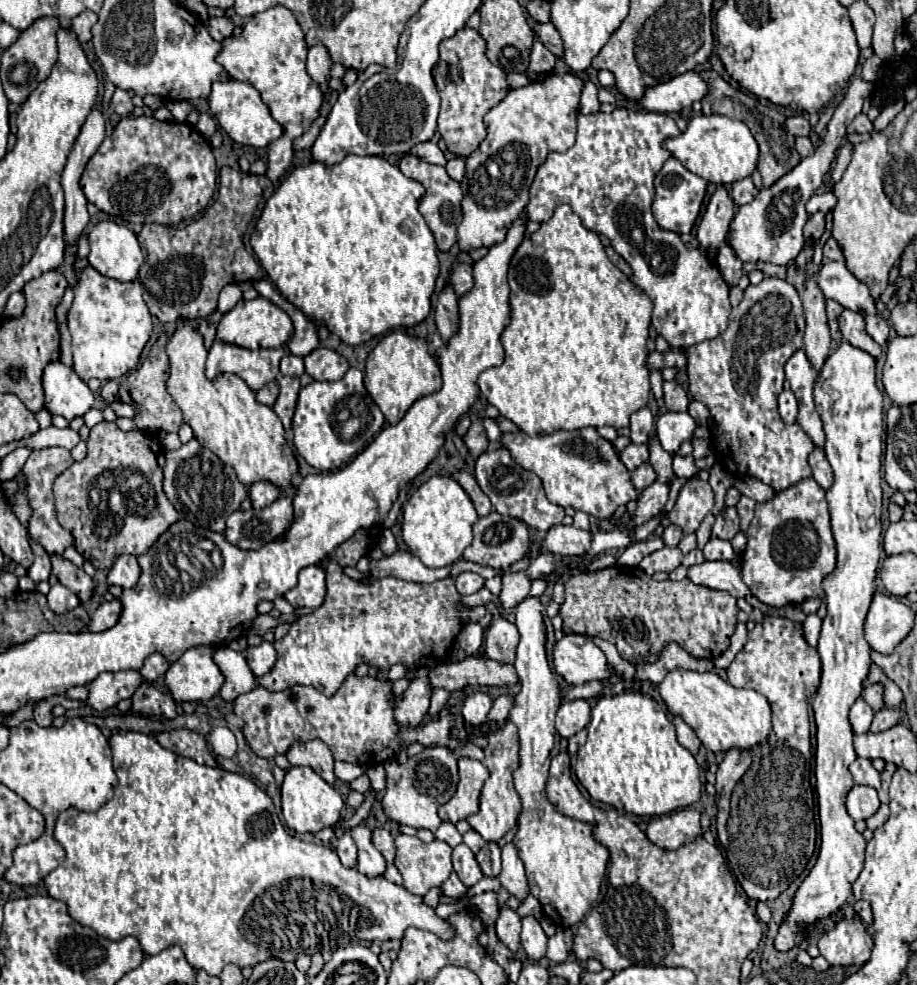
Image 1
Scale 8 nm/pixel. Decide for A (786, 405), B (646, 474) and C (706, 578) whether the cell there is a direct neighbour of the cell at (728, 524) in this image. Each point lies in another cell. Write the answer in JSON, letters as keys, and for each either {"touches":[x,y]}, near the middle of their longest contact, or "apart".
{"A":"apart","B":"apart","C":"apart"}

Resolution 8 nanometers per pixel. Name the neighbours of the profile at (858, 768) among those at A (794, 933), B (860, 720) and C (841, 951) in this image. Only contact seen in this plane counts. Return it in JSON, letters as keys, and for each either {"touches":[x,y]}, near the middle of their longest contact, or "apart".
{"A":{"touches":[850,772]},"B":"apart","C":"apart"}

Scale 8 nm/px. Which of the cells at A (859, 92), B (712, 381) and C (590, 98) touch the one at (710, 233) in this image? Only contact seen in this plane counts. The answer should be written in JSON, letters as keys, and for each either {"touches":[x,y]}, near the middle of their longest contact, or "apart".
{"A":{"touches":[730,224]},"B":"apart","C":"apart"}

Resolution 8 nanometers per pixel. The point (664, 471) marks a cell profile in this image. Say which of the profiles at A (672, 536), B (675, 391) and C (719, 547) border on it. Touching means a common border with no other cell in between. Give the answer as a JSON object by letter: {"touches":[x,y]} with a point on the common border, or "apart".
{"A":"apart","B":"apart","C":"apart"}

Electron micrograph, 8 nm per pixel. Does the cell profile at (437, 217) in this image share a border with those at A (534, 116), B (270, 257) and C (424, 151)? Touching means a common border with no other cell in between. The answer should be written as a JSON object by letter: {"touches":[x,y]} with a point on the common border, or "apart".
{"A":{"touches":[461,213]},"B":{"touches":[419,201]},"C":{"touches":[426,160]}}

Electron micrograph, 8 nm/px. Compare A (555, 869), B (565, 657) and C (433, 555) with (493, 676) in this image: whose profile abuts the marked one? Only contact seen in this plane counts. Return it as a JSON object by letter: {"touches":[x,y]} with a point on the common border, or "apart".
{"A":{"touches":[517,674]},"B":"apart","C":"apart"}

